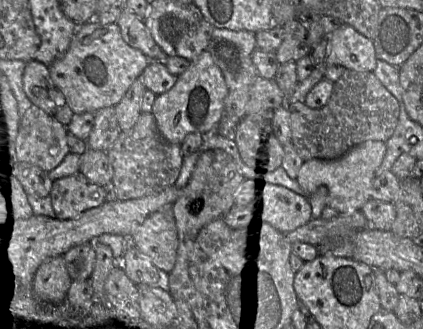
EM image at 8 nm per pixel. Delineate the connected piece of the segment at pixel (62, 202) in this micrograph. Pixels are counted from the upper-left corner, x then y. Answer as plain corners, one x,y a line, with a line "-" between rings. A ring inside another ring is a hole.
81,173
54,180
49,198
56,216
55,218
60,220
76,218
86,210
97,207
106,201
104,187
91,182

